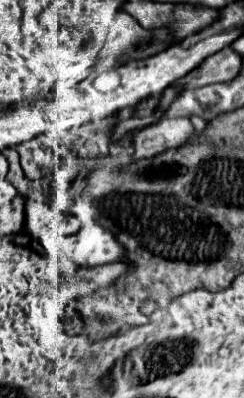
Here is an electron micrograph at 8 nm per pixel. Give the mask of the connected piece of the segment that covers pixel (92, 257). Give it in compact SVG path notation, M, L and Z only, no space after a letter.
M86 223L78 233L66 237L68 249L72 253L72 261L84 267L96 267L112 261L120 261L124 257L124 249L108 229L98 223Z

